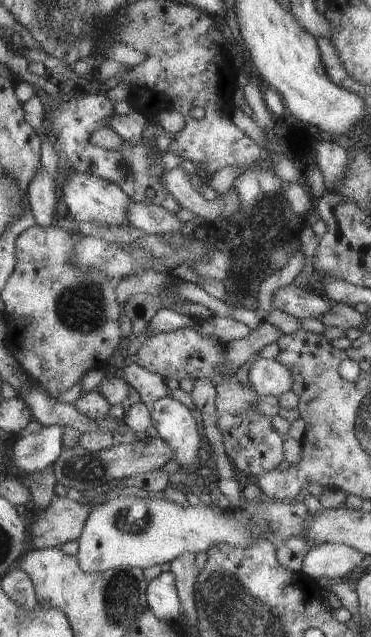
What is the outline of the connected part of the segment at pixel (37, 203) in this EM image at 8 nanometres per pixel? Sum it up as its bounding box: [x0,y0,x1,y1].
[27,165,57,228]

